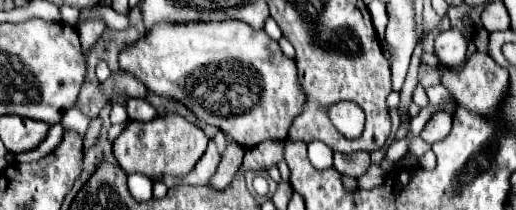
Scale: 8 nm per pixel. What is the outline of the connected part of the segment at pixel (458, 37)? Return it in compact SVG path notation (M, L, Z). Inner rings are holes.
M448 29L436 35L434 39L434 53L438 57L438 63L446 69L456 69L466 59L466 47L468 39L458 29Z

